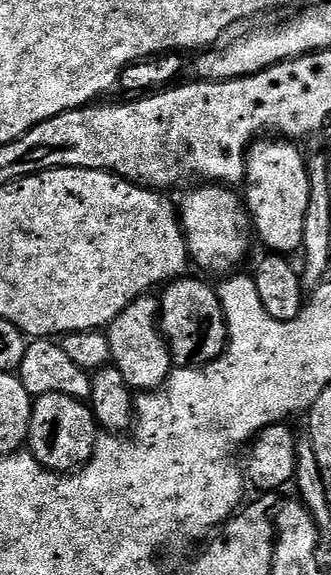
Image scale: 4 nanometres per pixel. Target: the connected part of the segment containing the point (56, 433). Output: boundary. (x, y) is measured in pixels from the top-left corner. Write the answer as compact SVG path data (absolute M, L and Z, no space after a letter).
M47 393L34 398L28 450L47 471L68 473L85 466L99 438L99 424L88 402L63 393Z

